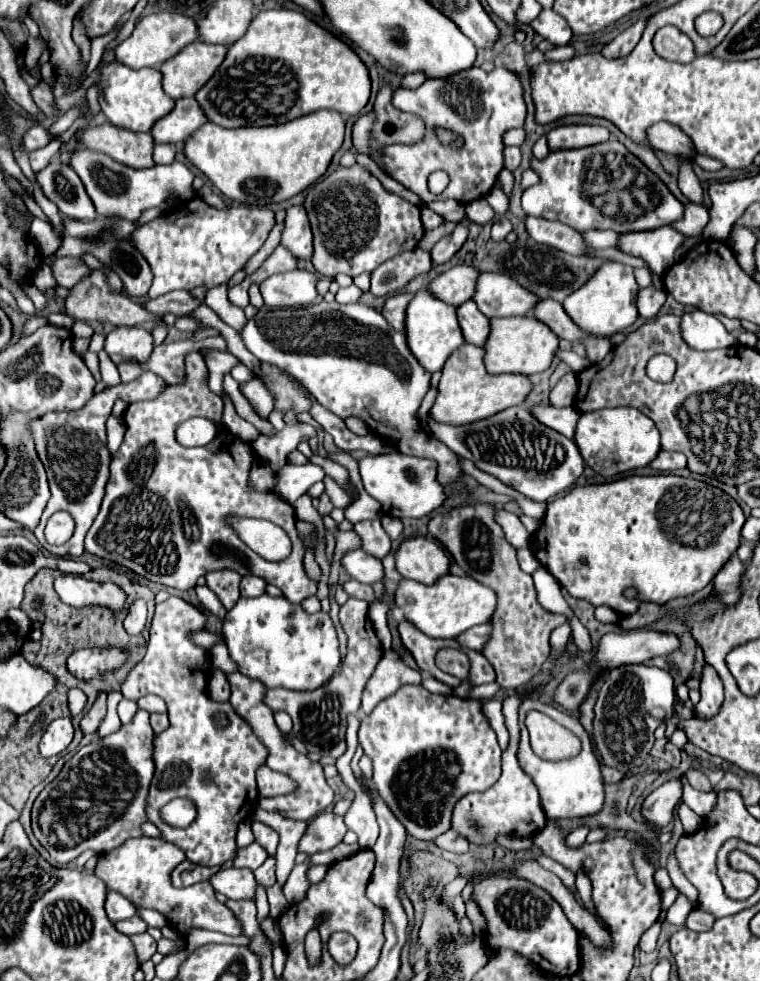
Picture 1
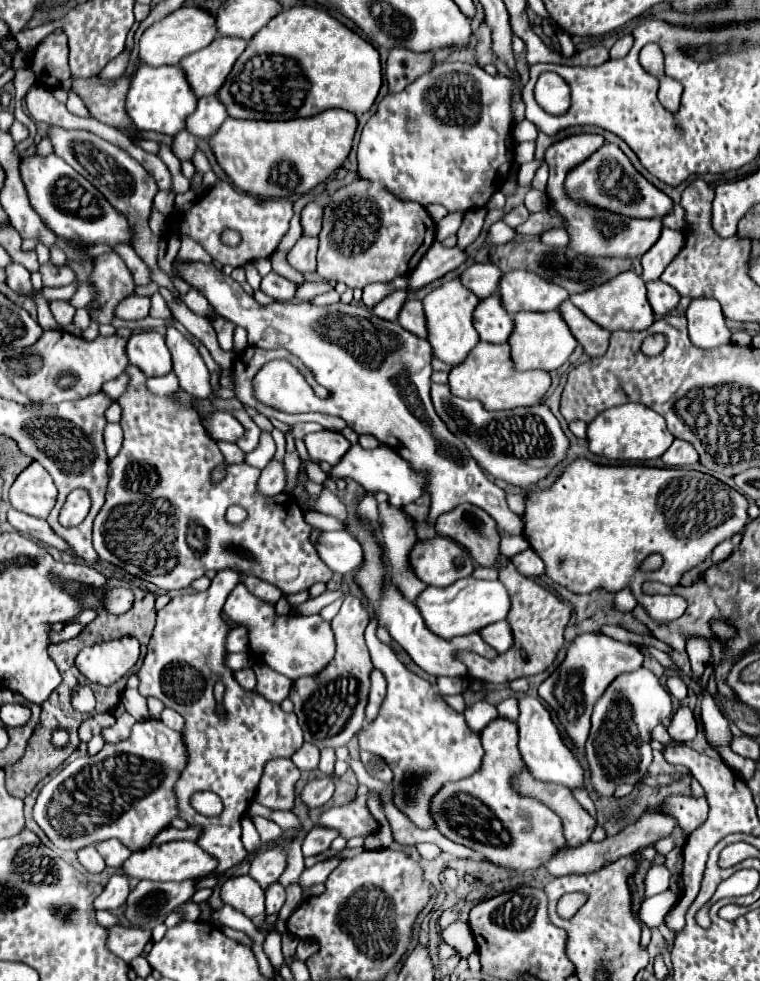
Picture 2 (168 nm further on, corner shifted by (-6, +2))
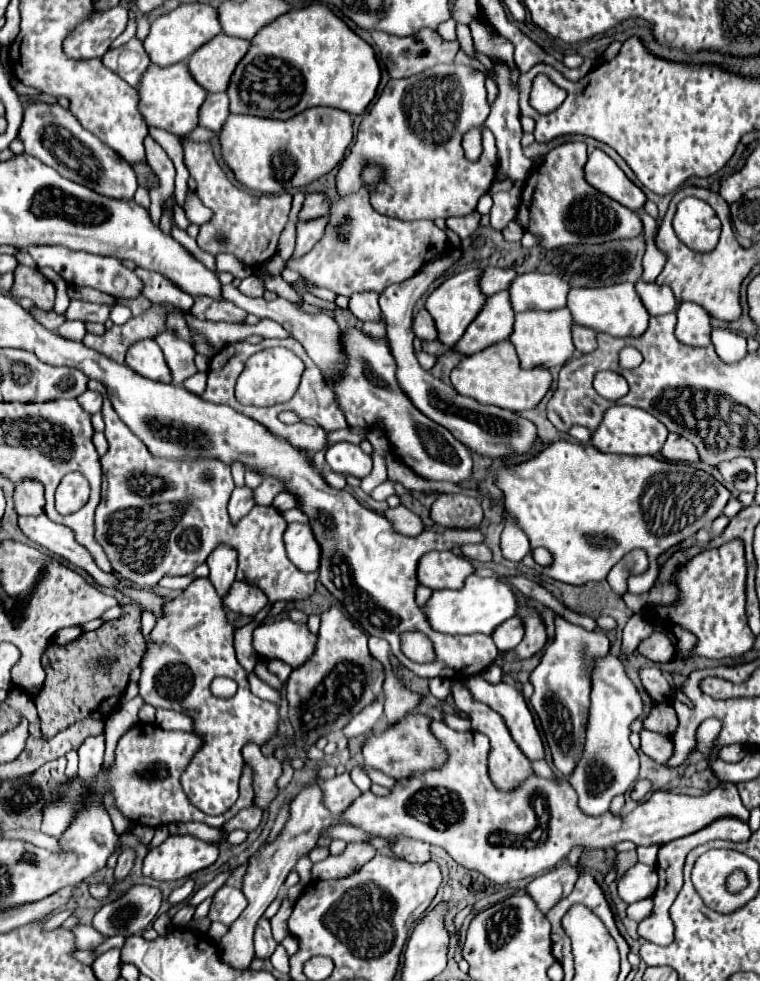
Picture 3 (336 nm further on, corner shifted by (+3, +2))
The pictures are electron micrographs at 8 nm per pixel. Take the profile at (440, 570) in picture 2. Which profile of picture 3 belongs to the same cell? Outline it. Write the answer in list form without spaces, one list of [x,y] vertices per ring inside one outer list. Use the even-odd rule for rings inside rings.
[[[430,552],[418,562],[418,582],[432,590],[438,588],[460,588],[474,572],[468,558],[458,552]]]

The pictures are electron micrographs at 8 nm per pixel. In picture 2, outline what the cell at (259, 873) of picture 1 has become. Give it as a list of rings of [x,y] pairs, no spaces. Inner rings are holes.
[[[277,882],[275,886],[271,886],[271,890],[265,892],[265,896],[267,896],[265,914],[267,914],[267,916],[279,914],[279,910],[281,910],[283,904],[285,904],[285,890],[283,890],[283,886]]]

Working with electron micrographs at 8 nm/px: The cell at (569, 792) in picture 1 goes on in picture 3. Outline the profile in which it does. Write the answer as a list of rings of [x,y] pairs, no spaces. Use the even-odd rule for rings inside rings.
[[[472,676],[472,678],[464,680],[464,686],[470,690],[472,698],[476,698],[478,702],[488,704],[492,710],[496,710],[496,712],[504,718],[504,722],[506,722],[506,726],[508,726],[508,730],[510,730],[514,742],[518,744],[518,748],[524,752],[524,756],[526,756],[528,760],[544,760],[544,744],[542,744],[540,732],[538,732],[538,728],[536,728],[536,724],[534,724],[534,718],[532,714],[530,714],[528,706],[526,706],[526,700],[524,700],[524,696],[522,696],[522,692],[518,692],[514,686],[510,686],[510,684],[506,684],[506,682],[490,684],[490,682],[484,680],[482,676]]]

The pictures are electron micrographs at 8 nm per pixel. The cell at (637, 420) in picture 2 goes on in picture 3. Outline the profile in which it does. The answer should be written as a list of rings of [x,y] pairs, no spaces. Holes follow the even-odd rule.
[[[610,406],[604,412],[604,418],[600,422],[600,426],[592,432],[592,446],[600,452],[612,452],[612,454],[630,454],[630,456],[656,456],[664,442],[666,442],[668,430],[666,426],[654,418],[652,414],[648,414],[642,408],[634,408],[634,406]]]

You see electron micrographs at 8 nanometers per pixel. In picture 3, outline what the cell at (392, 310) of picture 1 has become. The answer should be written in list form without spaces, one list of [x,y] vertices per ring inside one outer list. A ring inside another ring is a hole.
[[[424,308],[414,316],[412,330],[414,330],[414,334],[416,334],[420,340],[424,340],[424,342],[436,340],[436,334],[434,334],[434,320],[430,318],[430,314],[428,314]]]

